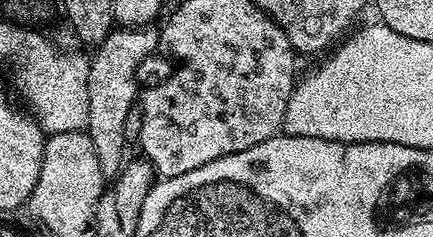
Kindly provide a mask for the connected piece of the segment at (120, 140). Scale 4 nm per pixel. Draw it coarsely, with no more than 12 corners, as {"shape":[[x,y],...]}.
{"shape":[[118,27],[89,61],[91,146],[106,178],[126,163],[123,125],[156,27]]}

